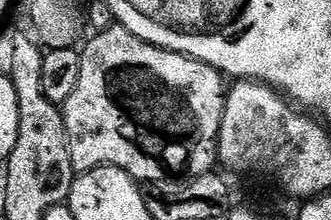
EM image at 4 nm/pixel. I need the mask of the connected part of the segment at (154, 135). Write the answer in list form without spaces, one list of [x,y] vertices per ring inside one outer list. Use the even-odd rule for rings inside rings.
[[[113,24],[109,30],[101,30],[91,35],[89,40],[80,50],[82,60],[82,73],[78,76],[78,84],[74,92],[62,104],[64,123],[66,124],[66,140],[70,152],[70,164],[77,175],[85,174],[91,170],[97,170],[99,166],[113,166],[122,172],[126,172],[138,184],[145,182],[167,182],[169,180],[187,180],[197,178],[203,174],[213,173],[218,162],[220,149],[220,129],[222,128],[222,112],[226,97],[225,75],[214,69],[210,64],[198,61],[197,58],[188,58],[185,54],[179,54],[173,50],[163,50],[161,46],[150,44],[126,27]]]

